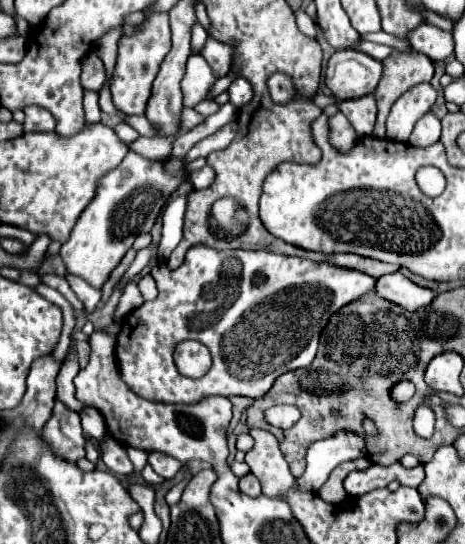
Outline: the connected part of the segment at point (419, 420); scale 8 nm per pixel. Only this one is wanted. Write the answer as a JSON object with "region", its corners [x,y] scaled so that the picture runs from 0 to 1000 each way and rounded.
{"region":[[[940,726],[920,730],[914,743],[899,748],[890,765],[892,792],[910,803],[927,803],[933,794],[935,763],[927,744],[942,744],[948,733]]]}

